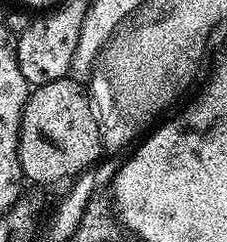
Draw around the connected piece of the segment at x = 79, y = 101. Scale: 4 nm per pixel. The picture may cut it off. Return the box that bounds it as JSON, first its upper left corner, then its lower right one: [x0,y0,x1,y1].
[19,76,102,183]

